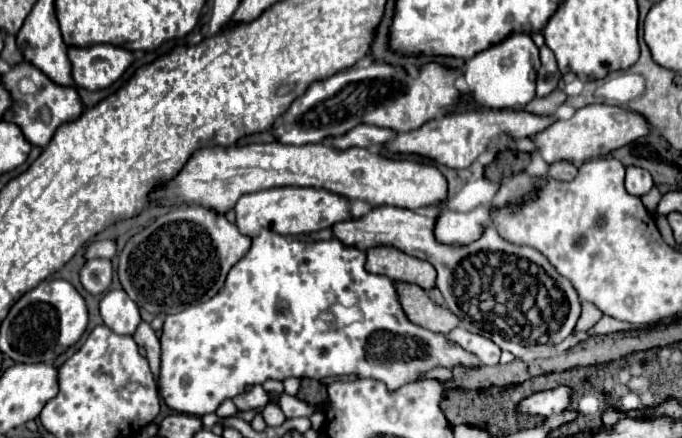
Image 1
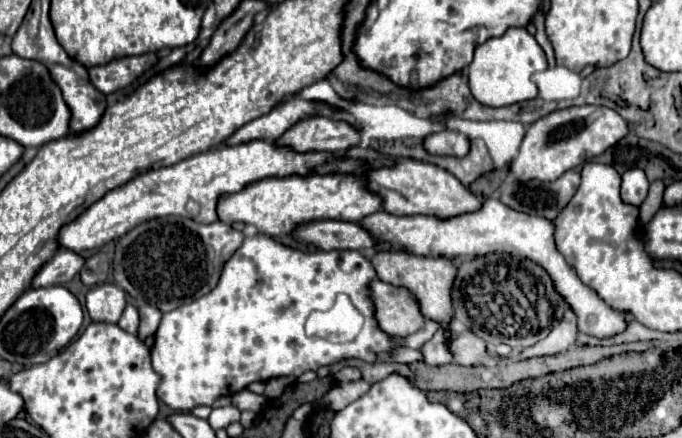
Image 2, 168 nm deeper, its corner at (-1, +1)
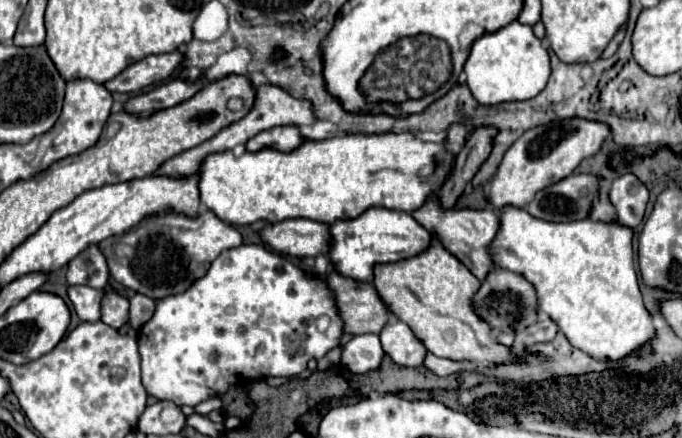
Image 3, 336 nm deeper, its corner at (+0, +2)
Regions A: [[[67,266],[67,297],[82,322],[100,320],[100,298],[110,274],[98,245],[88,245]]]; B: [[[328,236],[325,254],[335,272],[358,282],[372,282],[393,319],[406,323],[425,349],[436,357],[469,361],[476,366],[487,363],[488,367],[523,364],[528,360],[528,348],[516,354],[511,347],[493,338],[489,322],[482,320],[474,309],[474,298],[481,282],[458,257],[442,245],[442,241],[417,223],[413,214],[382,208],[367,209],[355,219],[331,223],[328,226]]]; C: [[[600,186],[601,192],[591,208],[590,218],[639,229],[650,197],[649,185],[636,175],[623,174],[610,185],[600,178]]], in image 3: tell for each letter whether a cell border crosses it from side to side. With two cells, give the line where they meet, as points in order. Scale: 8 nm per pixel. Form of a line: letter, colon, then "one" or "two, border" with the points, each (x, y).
A: two, border (68, 285), (86, 284), (102, 291)
B: two, border (432, 234), (426, 247), (417, 254), (392, 262), (377, 263), (373, 267), (372, 281)
C: two, border (609, 185), (607, 199), (614, 209), (615, 222)

